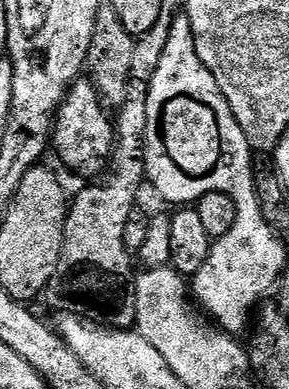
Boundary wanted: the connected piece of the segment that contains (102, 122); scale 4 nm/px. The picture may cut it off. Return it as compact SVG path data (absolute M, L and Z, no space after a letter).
M90 79L76 80L68 90L53 121L53 148L59 151L60 158L69 167L80 168L83 172L91 172L94 168L104 167L104 157L108 155L109 149L117 140L112 117L109 118L106 115L110 116L105 111L103 103L100 102L99 94Z

